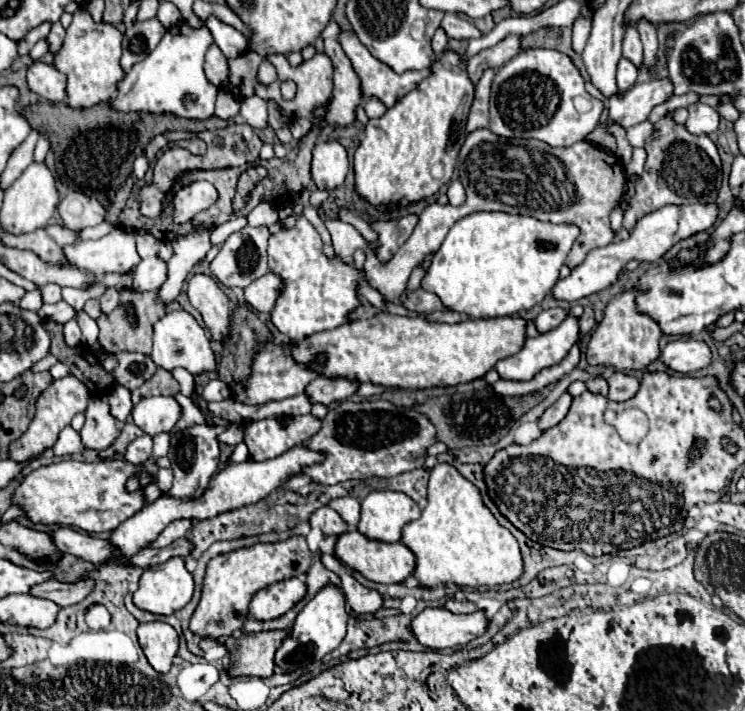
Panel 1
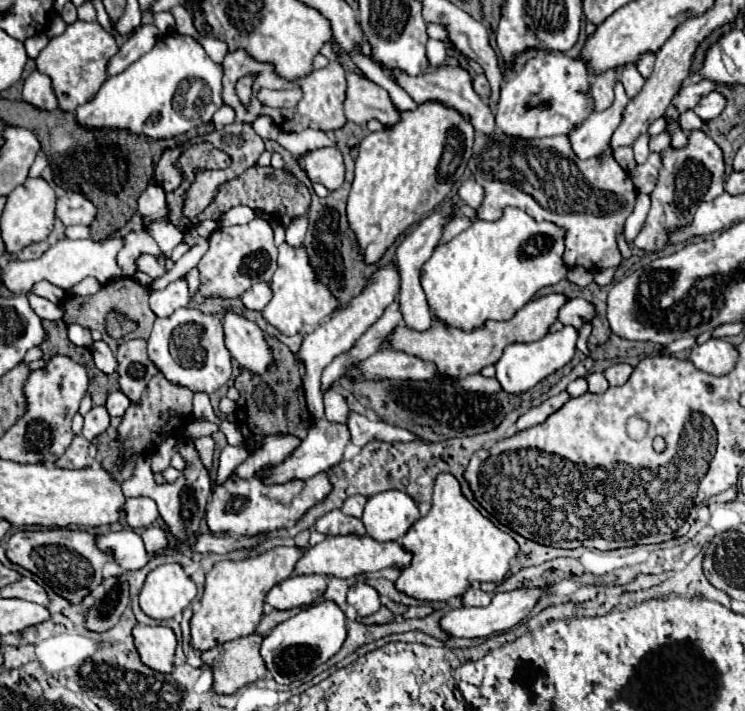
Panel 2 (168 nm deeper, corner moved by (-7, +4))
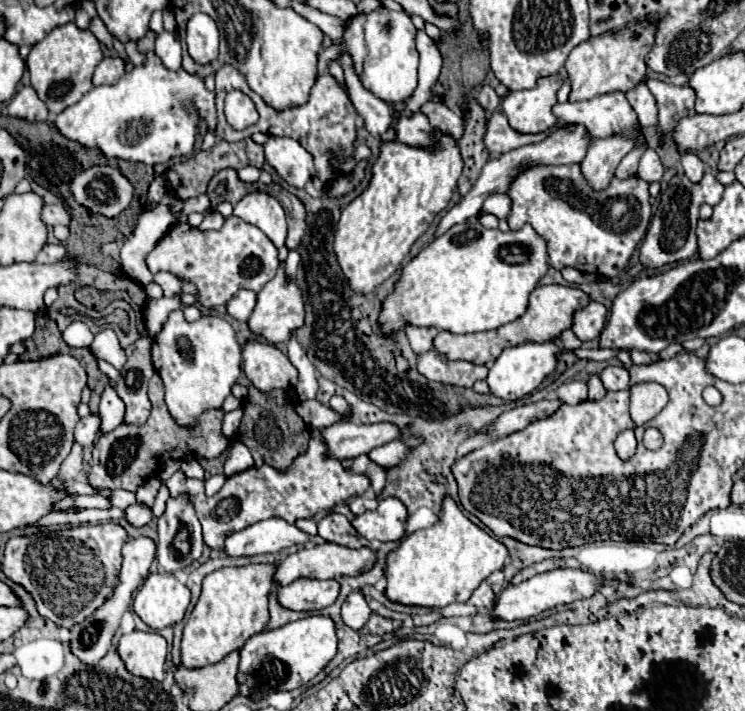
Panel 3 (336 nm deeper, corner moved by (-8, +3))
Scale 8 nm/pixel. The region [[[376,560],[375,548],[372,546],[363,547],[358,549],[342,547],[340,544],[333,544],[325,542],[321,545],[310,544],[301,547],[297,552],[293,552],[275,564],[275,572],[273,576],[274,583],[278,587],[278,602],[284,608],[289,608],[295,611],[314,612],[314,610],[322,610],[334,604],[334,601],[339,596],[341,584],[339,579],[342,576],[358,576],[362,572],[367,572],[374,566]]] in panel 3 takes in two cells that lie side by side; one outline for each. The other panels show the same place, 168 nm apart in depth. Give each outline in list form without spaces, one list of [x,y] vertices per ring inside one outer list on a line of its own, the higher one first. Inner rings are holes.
[[[330,542],[321,545],[310,544],[301,547],[297,552],[285,555],[283,559],[276,562],[273,580],[278,587],[292,584],[300,578],[339,580],[342,576],[358,576],[362,572],[367,572],[374,566],[375,560],[375,548],[372,546],[353,549]]]
[[[300,578],[278,589],[278,602],[284,608],[295,611],[314,612],[334,604],[341,584],[337,579]]]

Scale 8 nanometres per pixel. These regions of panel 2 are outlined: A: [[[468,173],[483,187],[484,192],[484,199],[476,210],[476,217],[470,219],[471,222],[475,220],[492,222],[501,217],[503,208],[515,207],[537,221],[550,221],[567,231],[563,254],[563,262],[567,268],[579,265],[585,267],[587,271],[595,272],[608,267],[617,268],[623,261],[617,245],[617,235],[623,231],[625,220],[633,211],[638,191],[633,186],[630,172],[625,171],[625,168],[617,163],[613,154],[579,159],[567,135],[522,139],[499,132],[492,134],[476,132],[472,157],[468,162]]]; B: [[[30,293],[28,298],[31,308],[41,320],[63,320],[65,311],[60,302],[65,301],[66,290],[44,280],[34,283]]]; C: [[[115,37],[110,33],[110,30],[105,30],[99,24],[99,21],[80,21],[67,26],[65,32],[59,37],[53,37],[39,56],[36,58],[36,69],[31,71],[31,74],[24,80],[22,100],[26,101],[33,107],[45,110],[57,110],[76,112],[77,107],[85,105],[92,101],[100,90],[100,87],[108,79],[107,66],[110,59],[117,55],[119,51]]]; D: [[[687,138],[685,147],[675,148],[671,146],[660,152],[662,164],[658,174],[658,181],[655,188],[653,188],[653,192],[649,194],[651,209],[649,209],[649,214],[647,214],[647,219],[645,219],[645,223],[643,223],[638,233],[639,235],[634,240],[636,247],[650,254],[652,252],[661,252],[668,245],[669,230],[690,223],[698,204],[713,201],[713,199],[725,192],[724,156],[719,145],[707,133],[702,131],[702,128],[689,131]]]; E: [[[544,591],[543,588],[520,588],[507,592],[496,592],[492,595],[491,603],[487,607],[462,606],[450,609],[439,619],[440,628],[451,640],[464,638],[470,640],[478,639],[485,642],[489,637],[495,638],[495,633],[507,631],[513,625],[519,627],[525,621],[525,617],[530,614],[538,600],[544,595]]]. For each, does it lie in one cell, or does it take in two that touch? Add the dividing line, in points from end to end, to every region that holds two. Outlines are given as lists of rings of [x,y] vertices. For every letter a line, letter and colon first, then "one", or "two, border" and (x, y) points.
A: one
B: two, border (31, 294), (37, 294), (52, 302), (59, 303)
C: two, border (36, 69), (44, 72), (51, 80), (52, 90), (56, 96), (58, 107)
D: one
E: one

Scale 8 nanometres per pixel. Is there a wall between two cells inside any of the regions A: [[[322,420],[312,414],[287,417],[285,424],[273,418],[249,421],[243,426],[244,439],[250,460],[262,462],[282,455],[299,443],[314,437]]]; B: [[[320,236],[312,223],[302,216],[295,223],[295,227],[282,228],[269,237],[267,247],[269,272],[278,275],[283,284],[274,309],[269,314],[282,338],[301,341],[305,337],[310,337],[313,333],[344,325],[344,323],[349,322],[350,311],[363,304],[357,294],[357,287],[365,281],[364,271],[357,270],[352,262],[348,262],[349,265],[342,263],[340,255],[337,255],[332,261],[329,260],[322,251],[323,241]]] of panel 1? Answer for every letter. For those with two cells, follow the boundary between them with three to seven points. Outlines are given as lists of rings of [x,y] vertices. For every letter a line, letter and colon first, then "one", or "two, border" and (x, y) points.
A: one
B: one

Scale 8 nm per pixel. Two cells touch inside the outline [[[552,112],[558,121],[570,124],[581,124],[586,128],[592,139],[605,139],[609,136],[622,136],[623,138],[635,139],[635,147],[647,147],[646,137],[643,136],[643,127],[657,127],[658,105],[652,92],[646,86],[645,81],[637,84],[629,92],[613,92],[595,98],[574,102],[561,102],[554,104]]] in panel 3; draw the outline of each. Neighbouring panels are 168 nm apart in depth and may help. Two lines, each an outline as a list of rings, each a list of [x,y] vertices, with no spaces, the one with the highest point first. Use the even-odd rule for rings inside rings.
[[[645,81],[637,84],[629,92],[625,92],[625,95],[632,109],[636,111],[639,125],[641,127],[657,127],[659,120],[658,105],[652,92],[646,86]]]
[[[613,92],[601,96],[595,96],[595,98],[574,102],[561,102],[554,104],[552,112],[558,121],[566,122],[570,124],[581,124],[586,128],[592,139],[605,139],[609,136],[622,136],[623,138],[635,139],[635,147],[647,147],[646,137],[643,136],[643,127],[639,125],[639,120],[636,115],[636,111],[632,109],[632,106],[628,103],[625,93]]]

